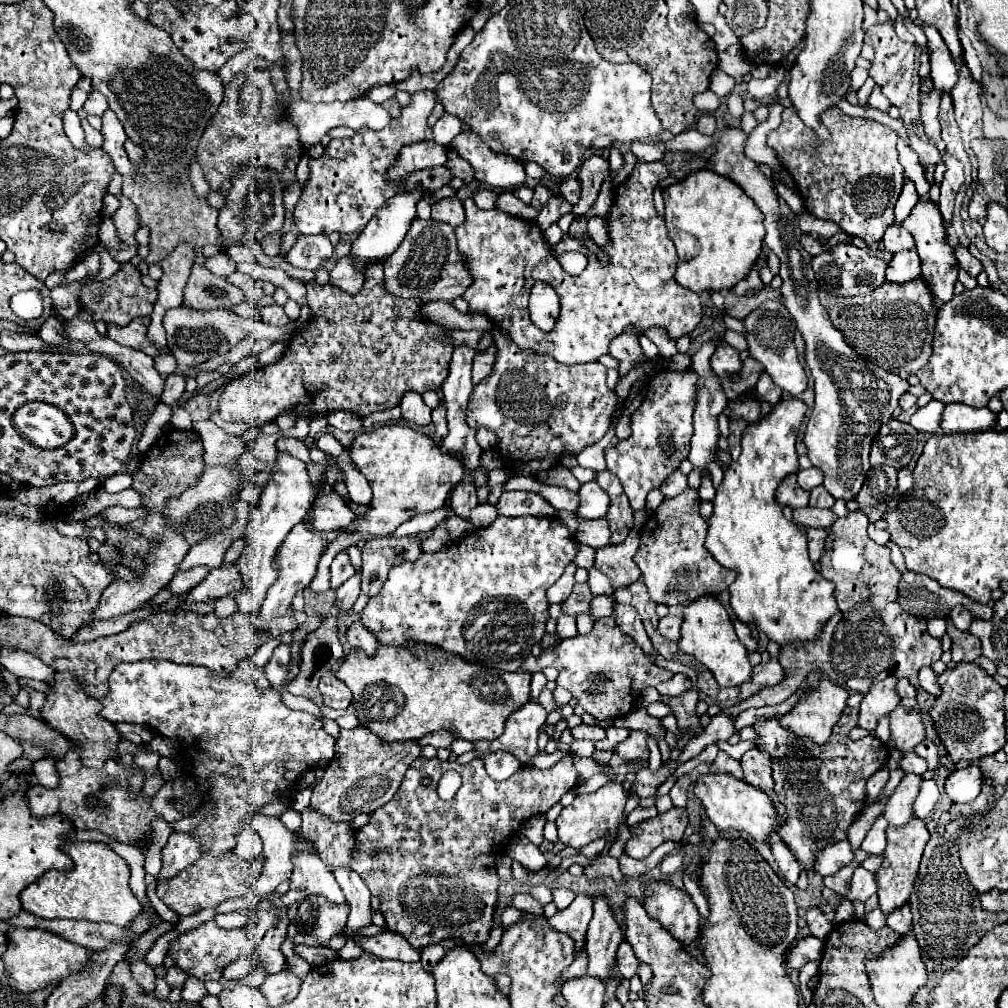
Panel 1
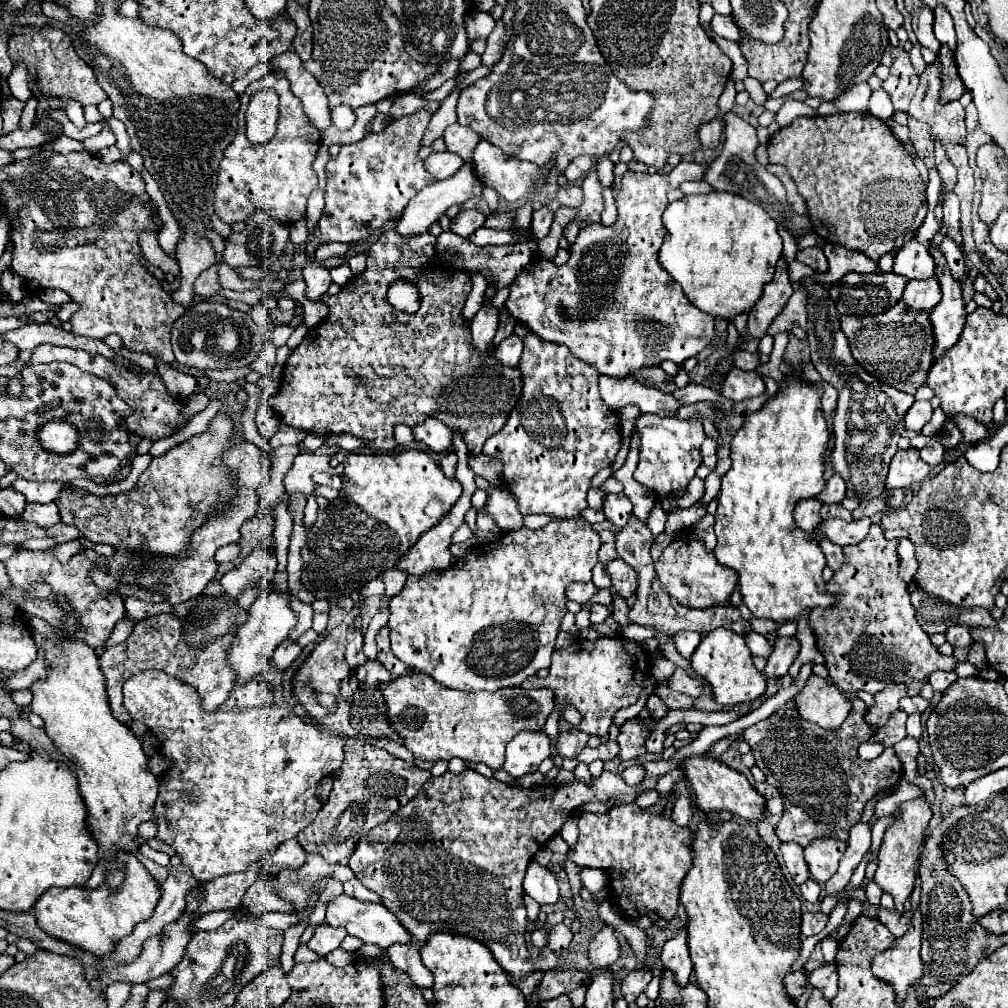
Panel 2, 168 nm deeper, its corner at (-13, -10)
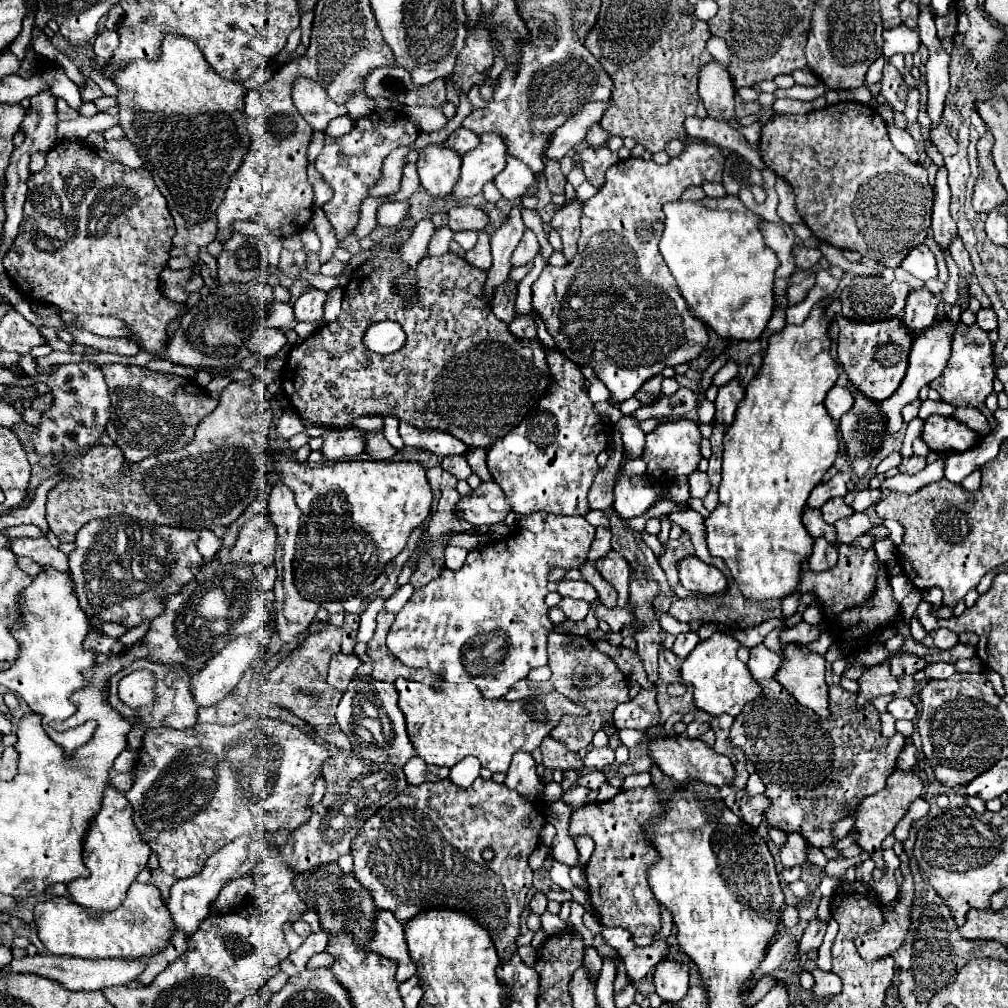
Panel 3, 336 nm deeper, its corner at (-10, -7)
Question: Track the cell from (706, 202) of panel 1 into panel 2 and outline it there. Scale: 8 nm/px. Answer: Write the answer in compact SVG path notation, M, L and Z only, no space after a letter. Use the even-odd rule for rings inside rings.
M711 191L707 195L687 195L681 201L667 205L663 223L667 227L667 239L661 245L659 263L677 283L681 283L687 299L693 305L721 319L733 319L741 313L749 313L755 307L755 301L763 295L763 285L775 275L775 265L783 251L777 223L761 205L755 205L739 195L719 191Z

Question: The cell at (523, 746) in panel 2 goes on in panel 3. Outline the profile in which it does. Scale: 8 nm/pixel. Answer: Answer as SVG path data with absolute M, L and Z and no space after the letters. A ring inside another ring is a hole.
M516 752L510 764L510 770L506 772L504 784L516 792L520 792L524 798L530 798L536 802L544 790L544 786L538 780L536 774L536 762L530 752Z

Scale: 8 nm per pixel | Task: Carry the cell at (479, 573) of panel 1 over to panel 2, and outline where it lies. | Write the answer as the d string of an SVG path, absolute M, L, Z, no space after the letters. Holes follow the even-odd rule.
M583 517L561 519L541 529L523 527L491 543L479 543L471 553L455 559L449 569L407 577L405 589L389 603L391 651L415 671L451 689L497 691L503 687L519 687L527 677L551 665L559 625L567 613L565 587L573 581L591 581L599 547L599 535Z

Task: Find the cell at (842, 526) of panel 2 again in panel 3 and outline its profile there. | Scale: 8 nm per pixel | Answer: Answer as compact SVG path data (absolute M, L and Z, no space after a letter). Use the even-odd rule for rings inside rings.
M854 512L848 518L840 518L834 522L838 542L848 544L848 542L860 542L862 546L872 546L872 538L866 536L866 532L872 528L872 522L864 512Z

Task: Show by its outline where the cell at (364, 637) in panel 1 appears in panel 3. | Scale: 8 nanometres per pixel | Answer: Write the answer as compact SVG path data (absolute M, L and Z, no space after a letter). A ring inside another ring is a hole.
M372 676L354 678L348 684L348 688L336 708L336 720L362 758L368 758L368 760L380 762L380 764L390 762L390 764L402 768L408 762L408 758L412 758L416 754L408 740L408 734L406 734L404 714L398 708L396 688L388 682L374 680Z

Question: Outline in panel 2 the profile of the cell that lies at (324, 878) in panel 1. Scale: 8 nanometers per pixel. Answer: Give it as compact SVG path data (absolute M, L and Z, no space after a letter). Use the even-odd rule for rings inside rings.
M339 895L327 907L327 921L331 927L341 927L351 937L357 937L363 943L371 943L383 949L391 947L393 943L411 943L411 935L407 933L407 929L403 929L399 919L389 909L385 909L381 903L361 903L355 897Z

